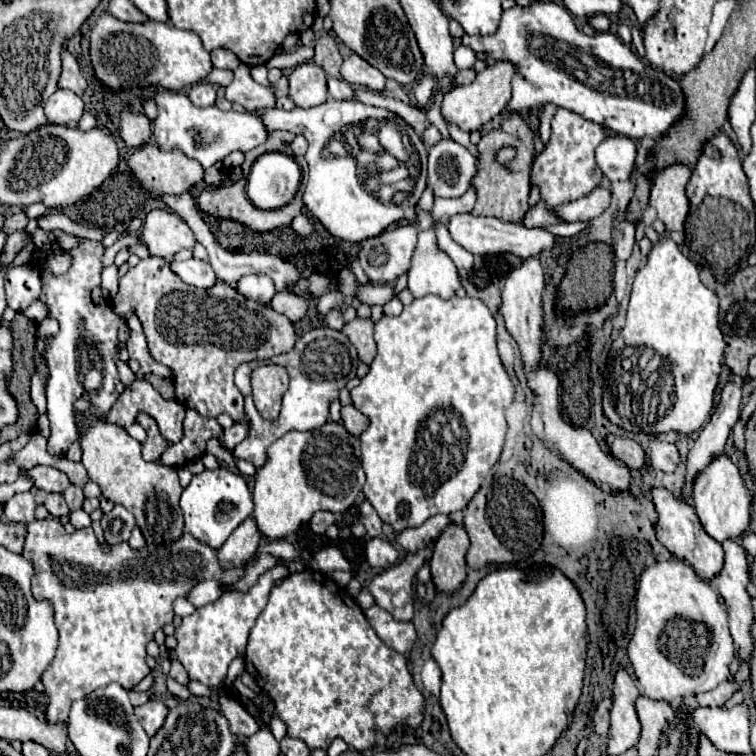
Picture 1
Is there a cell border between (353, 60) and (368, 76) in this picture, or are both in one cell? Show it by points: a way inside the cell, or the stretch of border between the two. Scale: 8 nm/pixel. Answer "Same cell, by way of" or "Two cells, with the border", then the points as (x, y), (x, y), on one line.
Same cell, by way of (357, 71)

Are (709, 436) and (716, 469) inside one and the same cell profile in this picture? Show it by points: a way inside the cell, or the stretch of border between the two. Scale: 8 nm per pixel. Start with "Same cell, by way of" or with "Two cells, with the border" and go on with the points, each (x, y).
Two cells, with the border (692, 504), (691, 490), (694, 477), (715, 456), (723, 453)

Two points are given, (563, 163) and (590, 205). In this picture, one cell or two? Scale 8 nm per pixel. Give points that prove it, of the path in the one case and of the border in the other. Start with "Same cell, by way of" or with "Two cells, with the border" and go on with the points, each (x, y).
Two cells, with the border (562, 221), (554, 215), (553, 211), (550, 211), (552, 207), (584, 198), (599, 185)

